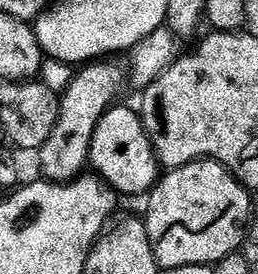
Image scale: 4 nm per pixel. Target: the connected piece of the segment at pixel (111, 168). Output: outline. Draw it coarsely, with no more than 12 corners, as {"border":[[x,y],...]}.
{"border":[[132,107],[101,114],[87,156],[122,195],[148,193],[156,153]]}

